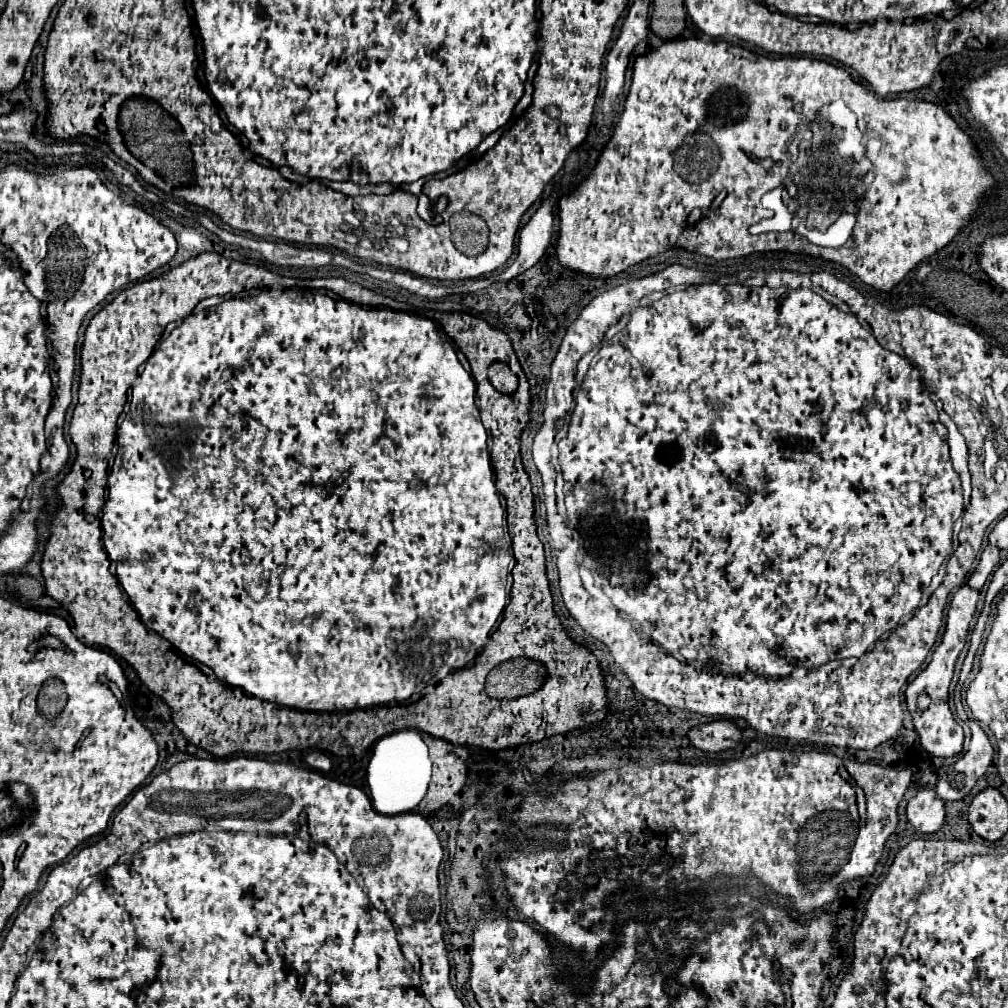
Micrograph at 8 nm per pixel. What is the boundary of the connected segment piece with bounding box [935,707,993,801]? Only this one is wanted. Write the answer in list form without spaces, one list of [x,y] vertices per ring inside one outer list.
[[[955,707],[955,711],[963,721],[967,721],[973,737],[971,737],[969,749],[963,753],[963,757],[935,785],[935,793],[943,801],[963,799],[973,789],[977,779],[983,777],[983,773],[987,771],[987,767],[993,759],[993,747],[989,743],[989,737],[985,735],[985,731],[973,719],[967,717],[963,707]]]

